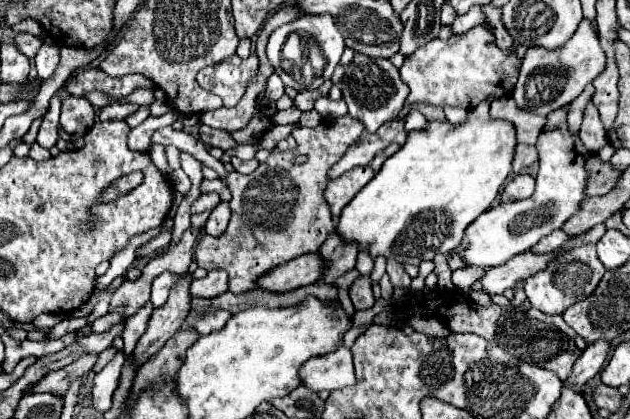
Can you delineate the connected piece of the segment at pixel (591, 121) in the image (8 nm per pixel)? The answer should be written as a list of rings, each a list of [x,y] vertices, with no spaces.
[[[590,101],[588,107],[586,107],[584,123],[582,123],[582,129],[580,129],[578,135],[580,135],[584,147],[586,147],[590,153],[598,153],[604,145],[608,145],[606,131],[604,131],[604,127],[602,127],[600,117],[598,117],[598,109],[594,107],[592,101]]]

